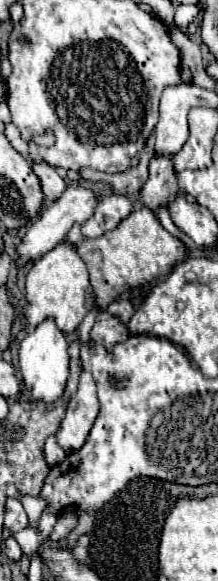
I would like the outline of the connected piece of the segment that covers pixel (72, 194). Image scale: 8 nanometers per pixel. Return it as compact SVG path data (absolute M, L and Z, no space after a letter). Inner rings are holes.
M68 186L64 190L64 194L50 204L46 204L40 212L40 218L28 226L28 232L26 236L22 238L22 244L16 248L18 252L18 260L16 264L22 266L26 264L28 260L34 260L34 258L40 258L42 254L50 252L54 246L58 246L58 242L64 242L66 234L70 232L70 228L74 224L82 224L90 218L90 214L94 214L96 210L96 204L98 204L98 198L96 198L96 192L92 188L84 188L84 186Z

